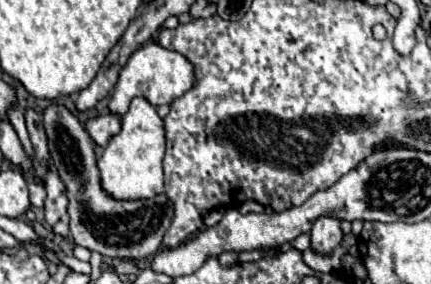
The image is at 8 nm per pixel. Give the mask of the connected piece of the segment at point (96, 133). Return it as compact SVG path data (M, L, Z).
M111 113L109 115L99 115L99 117L89 119L85 123L85 129L97 145L107 145L111 135L115 135L115 131L119 131L119 119Z

